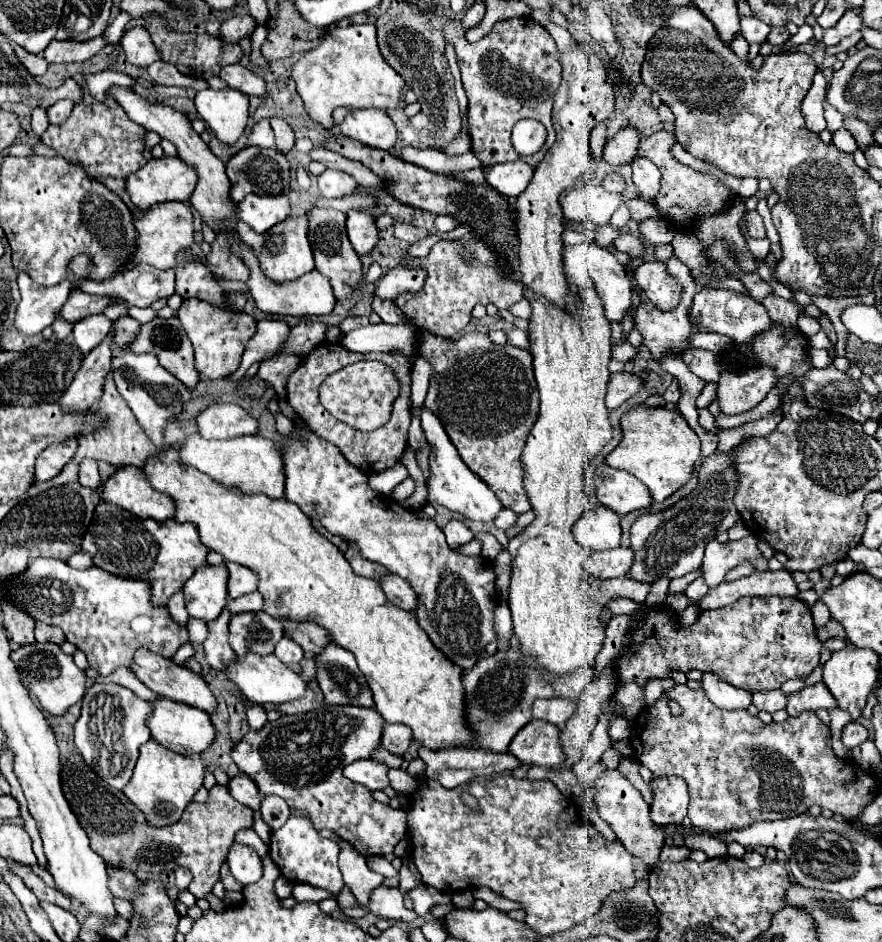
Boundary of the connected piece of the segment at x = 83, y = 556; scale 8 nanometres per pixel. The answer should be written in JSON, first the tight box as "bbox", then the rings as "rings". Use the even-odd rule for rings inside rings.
{"bbox":[66,551,92,569],"rings":[[[82,551],[74,553],[72,557],[68,557],[66,563],[70,567],[76,567],[76,569],[88,569],[88,567],[92,567],[92,559],[88,557],[88,553],[82,553]]]}

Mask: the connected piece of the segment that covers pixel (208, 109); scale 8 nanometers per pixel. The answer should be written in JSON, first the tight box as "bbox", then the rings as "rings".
{"bbox":[194,87,248,143],"rings":[[[226,87],[226,89],[204,89],[204,91],[198,91],[196,97],[194,97],[194,103],[196,103],[196,111],[200,113],[200,117],[208,123],[208,127],[218,135],[220,141],[224,143],[234,143],[244,127],[246,127],[246,121],[248,121],[248,97],[232,87]]]}

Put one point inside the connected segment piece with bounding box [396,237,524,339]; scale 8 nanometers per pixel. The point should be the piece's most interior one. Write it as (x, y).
(460, 273)

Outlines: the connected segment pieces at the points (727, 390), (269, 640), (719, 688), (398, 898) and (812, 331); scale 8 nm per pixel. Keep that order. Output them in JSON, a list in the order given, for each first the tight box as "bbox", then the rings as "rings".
[{"bbox":[718,369,774,415],"rings":[[[772,369],[722,373],[718,381],[718,405],[724,415],[738,415],[756,407],[774,387]]]},{"bbox":[230,613,284,659],"rings":[[[240,613],[230,621],[230,647],[242,659],[250,651],[258,655],[274,653],[276,643],[282,639],[284,631],[280,621],[260,613]]]},{"bbox":[702,673,752,709],"rings":[[[704,673],[702,677],[702,689],[706,691],[708,699],[718,705],[720,709],[746,709],[752,703],[752,693],[744,689],[736,689],[734,685],[728,685],[714,673]]]},{"bbox":[370,885,418,923],"rings":[[[384,885],[376,889],[376,893],[372,893],[370,911],[378,917],[404,923],[412,923],[418,917],[412,909],[404,907],[404,895],[398,889],[388,889]]]},{"bbox":[800,317,820,337],"rings":[[[800,317],[800,331],[806,335],[806,337],[812,337],[820,331],[820,323],[814,319],[814,317]]]}]

